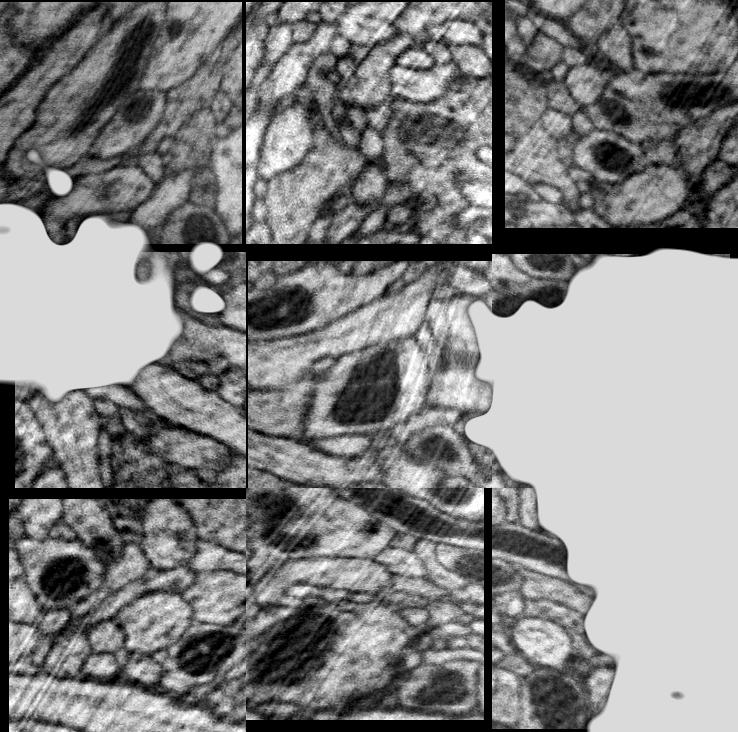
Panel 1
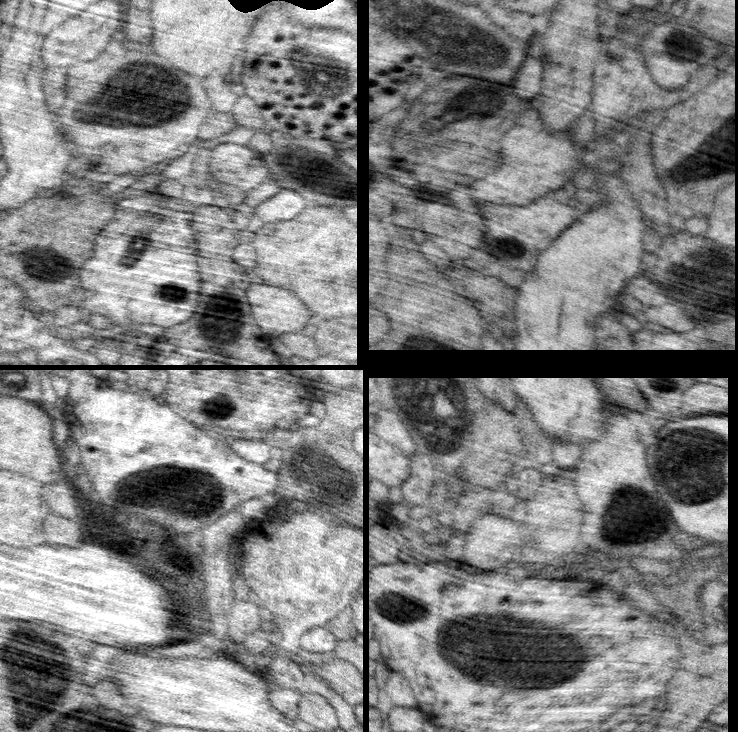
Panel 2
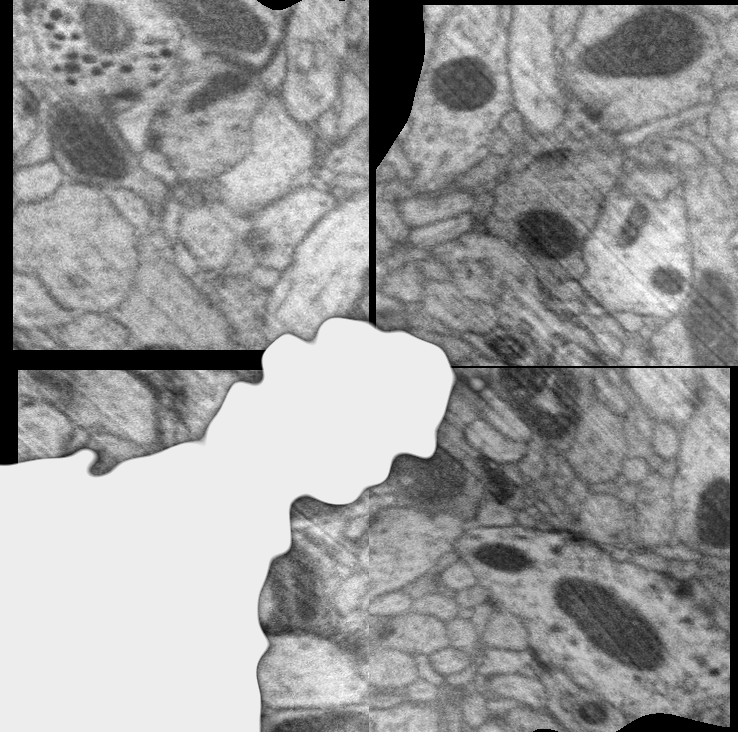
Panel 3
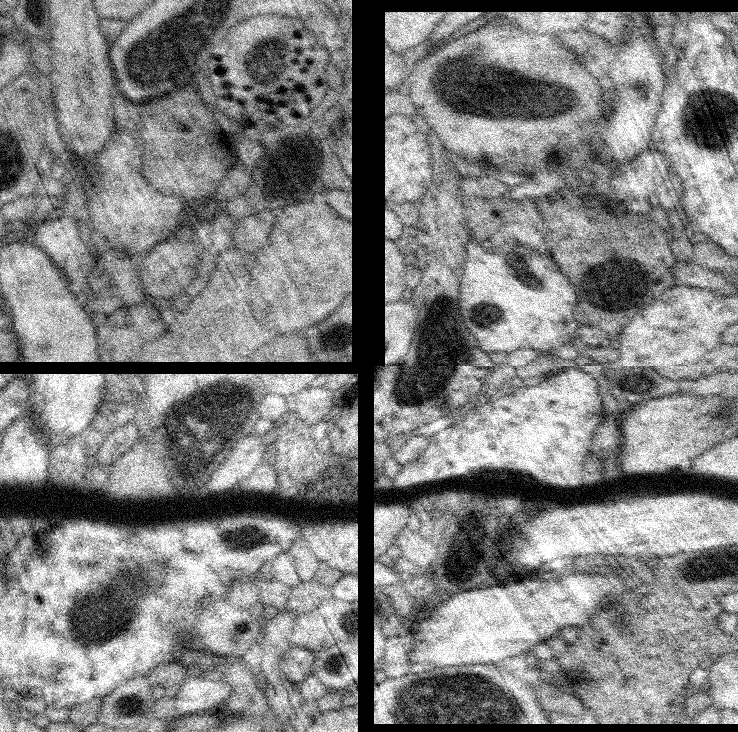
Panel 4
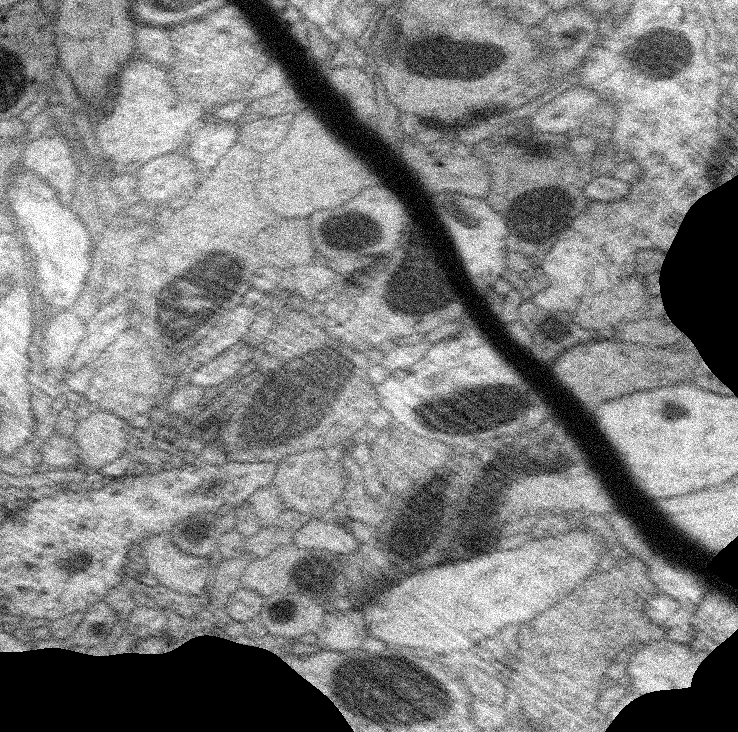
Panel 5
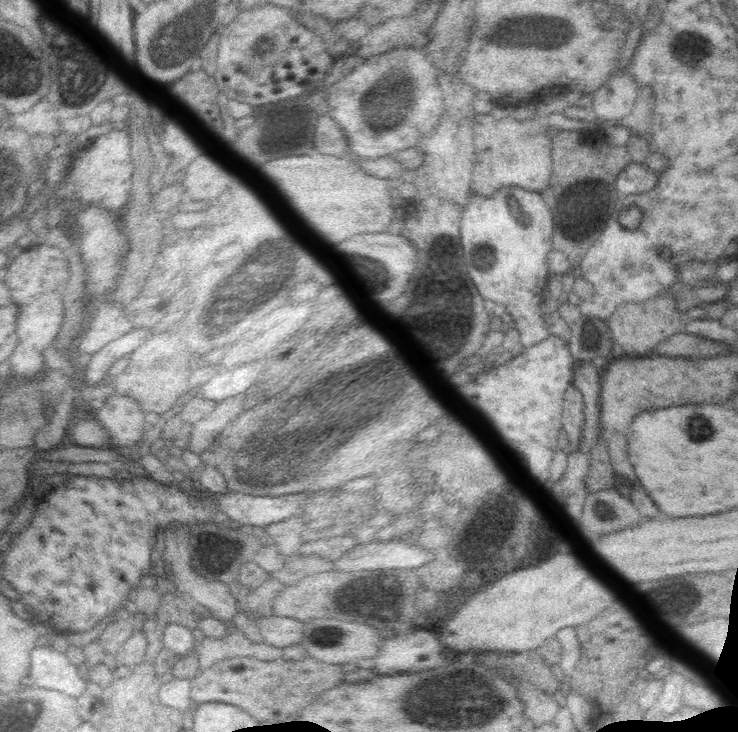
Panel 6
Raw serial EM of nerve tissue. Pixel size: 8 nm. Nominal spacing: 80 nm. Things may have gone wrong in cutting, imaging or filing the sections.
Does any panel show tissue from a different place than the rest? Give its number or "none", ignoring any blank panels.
1

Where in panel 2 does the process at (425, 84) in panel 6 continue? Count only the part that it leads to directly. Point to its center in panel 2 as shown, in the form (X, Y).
(236, 164)

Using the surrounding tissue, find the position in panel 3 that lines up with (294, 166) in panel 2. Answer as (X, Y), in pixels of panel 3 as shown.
(60, 128)

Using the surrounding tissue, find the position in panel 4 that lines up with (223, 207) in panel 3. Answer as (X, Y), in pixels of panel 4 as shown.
(162, 236)

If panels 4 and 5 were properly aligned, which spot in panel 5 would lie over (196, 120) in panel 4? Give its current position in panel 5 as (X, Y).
(235, 35)

